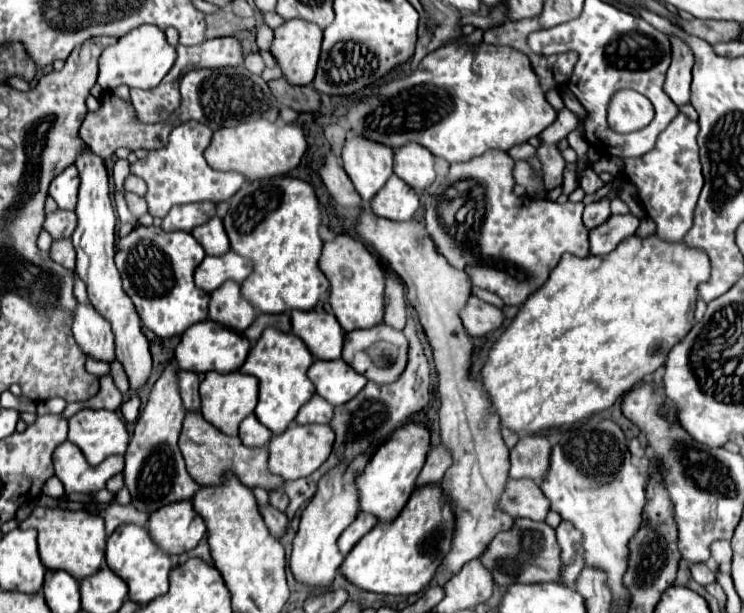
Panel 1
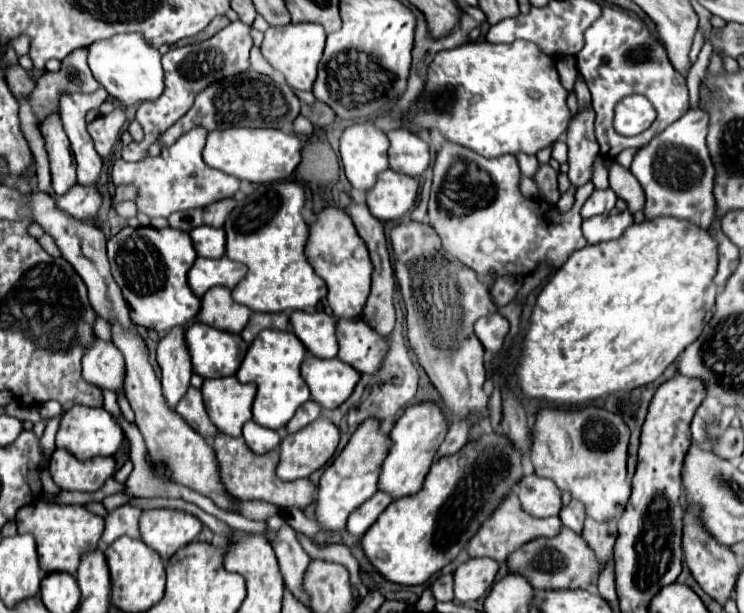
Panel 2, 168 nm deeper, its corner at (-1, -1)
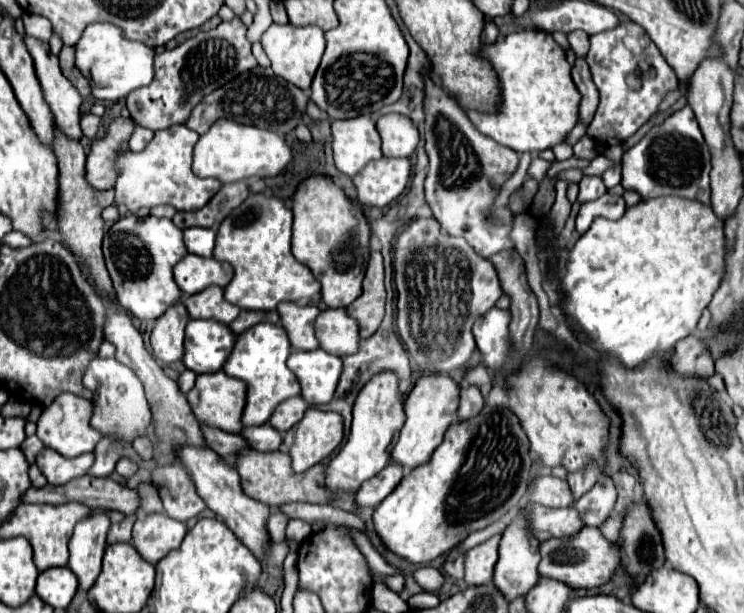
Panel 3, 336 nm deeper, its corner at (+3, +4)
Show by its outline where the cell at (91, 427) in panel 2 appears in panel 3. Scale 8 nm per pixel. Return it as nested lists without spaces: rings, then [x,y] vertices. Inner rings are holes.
[[[62,393],[50,407],[46,407],[38,419],[38,437],[44,441],[46,447],[52,447],[64,457],[78,457],[80,453],[94,451],[96,443],[102,439],[102,433],[90,425],[94,415],[94,403],[82,399],[74,393]]]

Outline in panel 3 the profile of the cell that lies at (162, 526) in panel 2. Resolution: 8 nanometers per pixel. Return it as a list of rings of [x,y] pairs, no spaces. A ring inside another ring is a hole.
[[[148,513],[136,519],[132,531],[132,545],[138,553],[156,565],[166,553],[178,549],[186,535],[186,525],[166,513]]]

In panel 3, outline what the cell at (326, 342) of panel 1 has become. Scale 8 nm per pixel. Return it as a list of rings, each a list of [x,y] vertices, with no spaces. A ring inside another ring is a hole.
[[[282,303],[278,305],[282,327],[288,333],[288,339],[294,349],[298,351],[314,351],[318,349],[318,339],[314,333],[316,317],[320,309],[316,305],[296,305],[296,303]]]

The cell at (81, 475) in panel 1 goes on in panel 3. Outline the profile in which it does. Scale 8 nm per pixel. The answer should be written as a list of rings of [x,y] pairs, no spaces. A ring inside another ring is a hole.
[[[50,447],[42,449],[36,457],[36,465],[46,475],[50,485],[66,485],[68,481],[86,475],[92,463],[94,463],[94,453],[82,453],[74,459],[66,459]]]

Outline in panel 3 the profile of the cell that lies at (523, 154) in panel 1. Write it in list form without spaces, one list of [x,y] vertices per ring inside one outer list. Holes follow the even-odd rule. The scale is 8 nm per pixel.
[[[534,157],[532,163],[530,163],[530,169],[528,169],[528,175],[530,175],[532,179],[536,179],[536,181],[542,181],[548,167],[550,167],[548,161],[544,161],[544,159],[540,159],[540,157]]]

